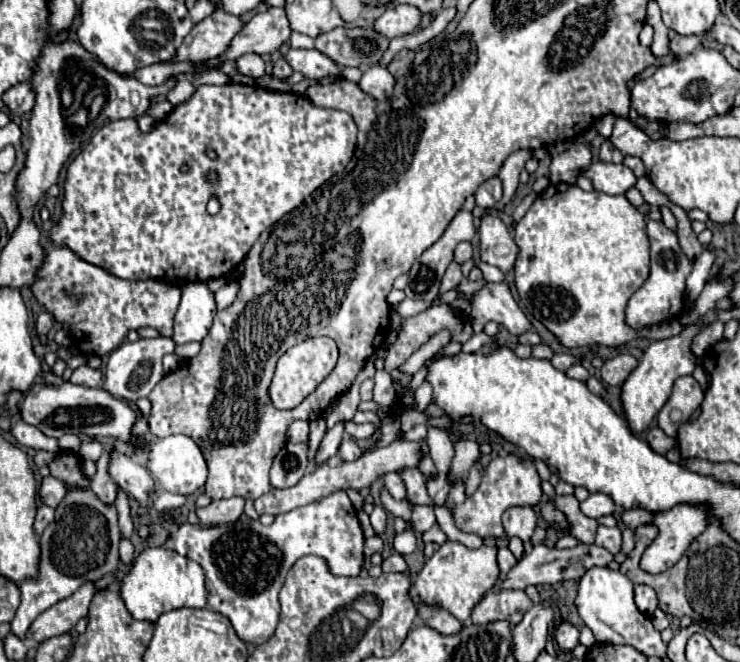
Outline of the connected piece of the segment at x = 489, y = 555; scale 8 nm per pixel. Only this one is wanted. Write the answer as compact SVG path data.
M445 541L439 547L439 551L423 565L413 587L419 599L429 607L439 605L441 609L447 609L457 619L465 621L471 617L471 611L481 601L481 597L493 589L497 579L499 579L499 567L497 567L495 547L483 545L479 549L469 549L461 543Z

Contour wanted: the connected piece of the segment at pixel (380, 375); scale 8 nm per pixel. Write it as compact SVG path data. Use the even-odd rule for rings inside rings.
M379 369L375 373L375 389L373 389L373 401L379 405L379 409L389 409L397 397L397 389L393 385L391 375L387 371Z

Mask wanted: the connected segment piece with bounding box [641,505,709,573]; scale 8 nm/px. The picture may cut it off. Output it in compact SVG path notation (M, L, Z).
M675 505L675 507L669 509L667 513L655 515L653 523L657 525L659 535L657 535L657 539L647 547L647 551L643 553L643 557L641 557L641 567L643 567L647 573L663 573L663 571L667 571L669 567L673 567L673 565L681 559L681 555L687 551L687 547L691 545L691 541L693 541L695 537L699 537L699 535L707 529L709 515L707 515L707 509L705 509L705 507Z

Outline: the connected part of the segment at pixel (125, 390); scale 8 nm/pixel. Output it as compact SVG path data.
M157 337L157 339L139 339L135 343L121 343L119 349L115 349L109 355L107 367L105 367L105 379L103 379L103 391L111 393L115 399L125 399L125 401L137 401L139 397L147 397L155 383L163 379L165 371L161 367L161 357L167 353L173 353L175 343L173 339L167 337Z

